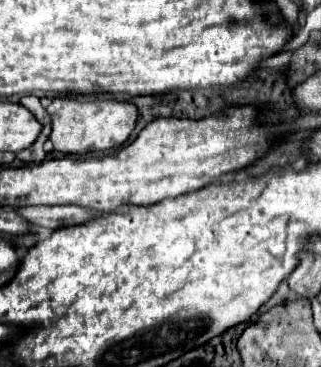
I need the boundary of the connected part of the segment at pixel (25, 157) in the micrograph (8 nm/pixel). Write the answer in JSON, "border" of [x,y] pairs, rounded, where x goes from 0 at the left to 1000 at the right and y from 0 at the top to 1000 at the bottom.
{"border":[[[146,351],[134,357],[134,368],[121,373],[121,384],[109,395],[97,395],[90,406],[53,417],[53,428],[72,439],[72,444],[121,444],[140,433],[140,411],[134,411],[134,390],[146,379]]]}

